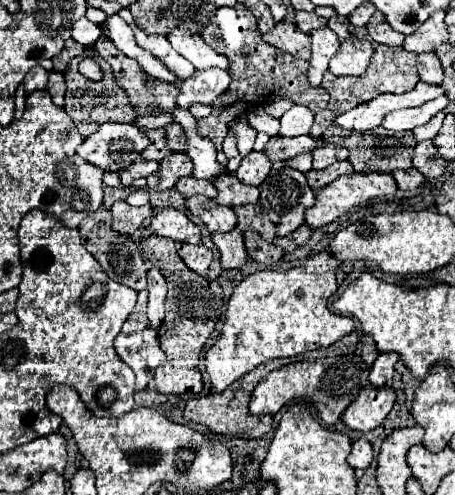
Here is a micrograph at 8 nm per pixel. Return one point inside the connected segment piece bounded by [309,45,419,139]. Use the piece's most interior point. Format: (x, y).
(394, 71)

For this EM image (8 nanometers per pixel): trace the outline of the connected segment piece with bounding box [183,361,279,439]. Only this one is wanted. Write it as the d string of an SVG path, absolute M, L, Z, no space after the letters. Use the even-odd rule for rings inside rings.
M279 361L263 363L255 371L243 375L243 379L237 379L231 387L227 387L223 393L209 393L201 399L189 399L183 411L183 417L193 423L205 425L213 435L231 435L231 437L247 437L247 439L261 439L271 431L271 415L249 415L249 397L255 389L255 385L273 369L279 367Z

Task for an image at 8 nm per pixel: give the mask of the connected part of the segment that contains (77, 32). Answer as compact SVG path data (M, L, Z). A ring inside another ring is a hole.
M81 17L75 25L73 25L73 31L71 31L71 37L81 43L81 45L95 45L97 39L101 37L101 27L91 23L87 17Z

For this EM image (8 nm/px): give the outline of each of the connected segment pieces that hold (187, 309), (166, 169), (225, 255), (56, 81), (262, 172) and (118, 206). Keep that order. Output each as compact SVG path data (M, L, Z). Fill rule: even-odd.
M147 237L137 241L141 253L145 259L153 263L153 267L159 267L163 277L167 279L169 293L165 299L165 319L159 327L159 343L163 347L163 353L167 355L167 361L155 371L155 385L161 393L191 393L197 395L203 389L199 359L203 353L205 343L211 339L211 331L215 329L221 307L223 307L223 291L215 281L205 279L199 273L191 273L185 263L179 259L175 251L175 243L171 239L163 237Z
M175 151L161 161L159 173L153 173L147 177L147 185L151 191L165 191L165 189L171 189L177 183L177 179L191 177L191 175L193 175L191 159L185 153Z
M233 229L229 233L213 233L211 239L221 253L221 267L223 269L241 269L247 263L243 233L239 229Z
M51 71L49 75L49 85L47 85L47 93L51 95L53 103L57 107L63 107L63 99L65 99L65 79L61 73Z
M251 151L247 157L243 157L235 175L243 183L261 185L263 179L269 175L269 171L271 171L271 161L267 159L267 155L263 155L263 151Z
M115 201L111 213L113 213L113 229L117 233L135 233L141 227L141 223L153 215L153 207L151 205L133 207L127 201Z

